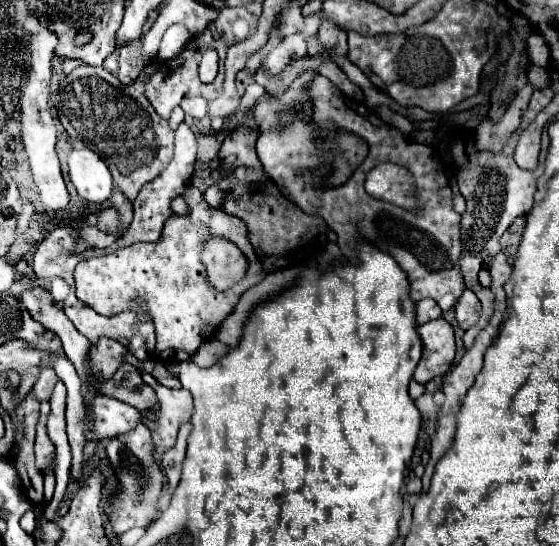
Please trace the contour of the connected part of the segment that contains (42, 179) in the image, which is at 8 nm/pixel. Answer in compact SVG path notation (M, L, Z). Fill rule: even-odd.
M42 25L42 29L32 36L28 42L30 51L30 71L28 71L28 81L22 89L20 95L20 127L22 127L22 141L26 145L26 153L30 157L30 171L38 189L38 199L46 211L60 211L66 209L70 203L70 195L60 171L60 163L56 157L56 127L54 119L50 113L50 77L52 77L52 67L50 59L54 55L56 47L56 35Z

